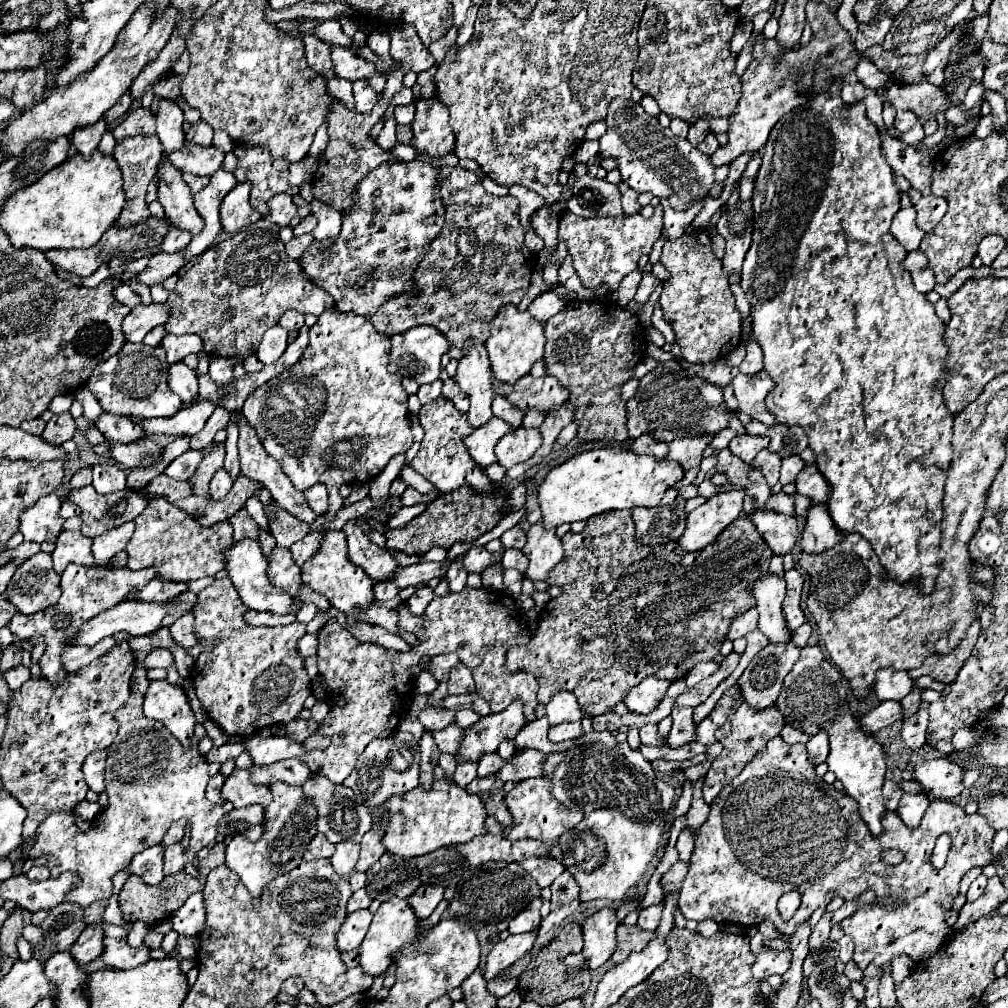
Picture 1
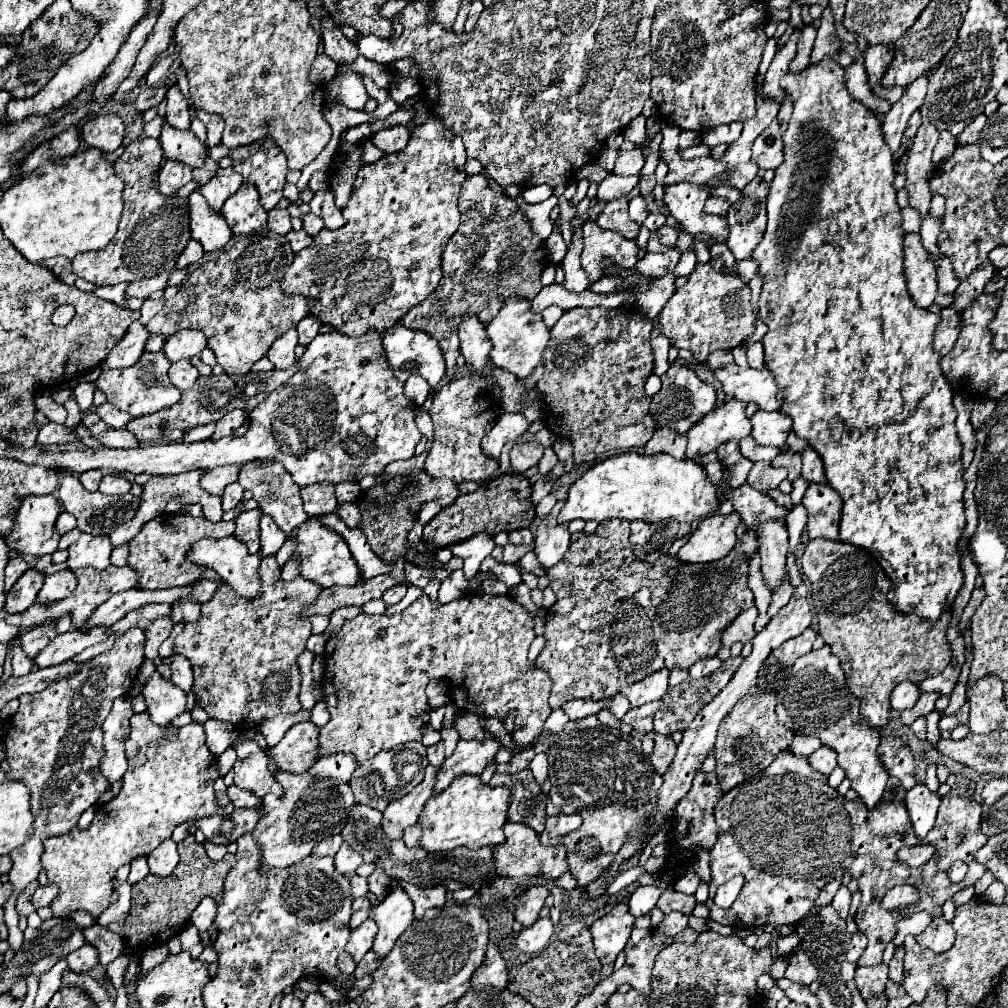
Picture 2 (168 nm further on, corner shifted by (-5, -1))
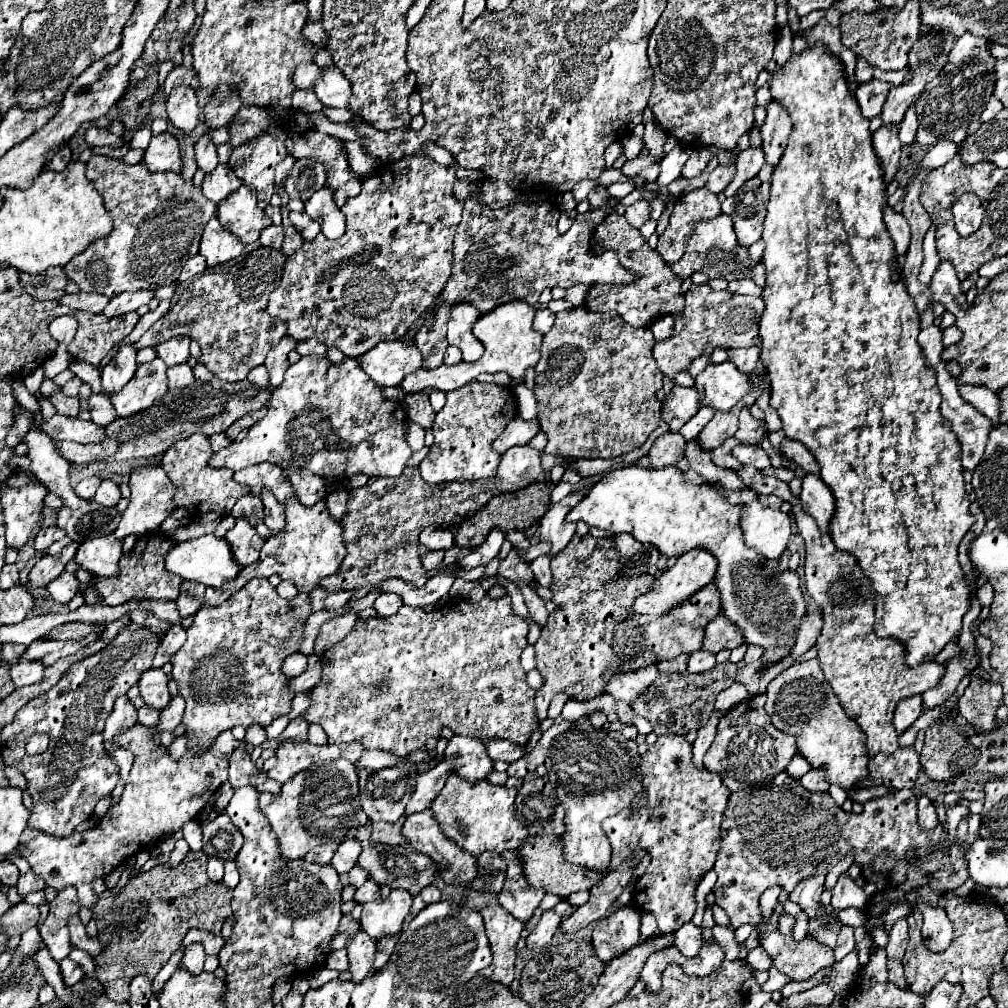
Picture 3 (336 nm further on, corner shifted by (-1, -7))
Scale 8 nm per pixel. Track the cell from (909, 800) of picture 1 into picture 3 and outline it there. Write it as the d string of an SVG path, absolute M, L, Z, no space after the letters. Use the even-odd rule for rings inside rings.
M921 795L917 799L917 823L919 823L921 829L935 829L937 823L939 823L935 807L925 795Z

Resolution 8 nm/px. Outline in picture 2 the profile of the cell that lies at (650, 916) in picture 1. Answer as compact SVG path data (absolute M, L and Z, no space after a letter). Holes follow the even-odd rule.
M669 913L669 915L665 915L665 921L659 925L657 931L665 933L667 937L675 937L683 929L687 929L687 915L683 915L683 913Z

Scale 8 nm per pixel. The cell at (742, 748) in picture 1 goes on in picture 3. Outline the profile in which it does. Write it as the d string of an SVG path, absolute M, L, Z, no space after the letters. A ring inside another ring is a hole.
M761 693L729 709L719 719L715 741L711 743L709 751L703 757L705 769L721 775L723 783L729 787L731 793L747 789L757 783L771 781L777 773L785 771L791 757L797 753L795 739L773 727L769 713L763 709L763 705L765 705L765 695Z

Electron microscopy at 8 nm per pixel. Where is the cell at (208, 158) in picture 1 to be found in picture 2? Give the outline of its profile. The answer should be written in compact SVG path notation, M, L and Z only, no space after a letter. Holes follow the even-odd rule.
M163 123L159 143L163 147L163 157L167 161L181 161L189 167L205 165L207 149L193 135L193 131L179 131L179 129L173 129L167 123Z

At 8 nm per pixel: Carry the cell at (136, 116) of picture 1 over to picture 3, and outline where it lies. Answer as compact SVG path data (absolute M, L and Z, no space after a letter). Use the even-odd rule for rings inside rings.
M93 155L87 161L87 177L93 179L95 187L103 193L115 229L107 239L99 239L91 243L83 253L75 255L65 265L67 277L77 283L81 291L95 291L107 297L115 297L123 291L157 289L161 285L175 283L185 261L197 255L203 227L215 215L217 205L205 199L201 189L195 189L191 181L183 181L179 173L153 173L143 163L127 165L117 157Z

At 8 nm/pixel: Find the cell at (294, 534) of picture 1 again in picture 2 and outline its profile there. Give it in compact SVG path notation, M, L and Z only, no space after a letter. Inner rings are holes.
M249 461L239 467L239 485L243 489L253 491L253 499L259 503L259 509L275 519L275 523L291 535L297 525L307 521L307 513L303 511L303 501L299 497L299 485L293 483L291 475L279 461Z

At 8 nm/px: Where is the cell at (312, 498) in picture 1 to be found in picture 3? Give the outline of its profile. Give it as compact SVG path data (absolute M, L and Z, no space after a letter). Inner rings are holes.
M285 471L285 475L289 477L297 499L305 505L305 507L313 507L315 503L323 501L327 497L327 485L321 477L309 473L309 471Z

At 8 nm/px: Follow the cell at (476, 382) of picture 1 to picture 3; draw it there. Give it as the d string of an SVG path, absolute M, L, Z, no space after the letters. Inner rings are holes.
M459 303L451 309L447 341L463 353L463 361L477 361L483 355L481 343L473 335L473 323L479 319L479 311L469 303Z

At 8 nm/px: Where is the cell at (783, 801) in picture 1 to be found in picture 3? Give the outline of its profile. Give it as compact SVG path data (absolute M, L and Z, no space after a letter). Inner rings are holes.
M781 771L771 783L737 791L729 797L721 823L721 851L713 867L719 877L713 887L715 905L729 915L731 929L745 923L757 925L761 919L759 897L767 887L779 885L791 893L803 879L827 875L831 867L855 851L855 863L861 867L863 879L879 887L865 907L865 929L869 937L873 929L883 927L883 915L889 907L909 903L925 917L925 947L941 953L953 941L953 927L937 901L969 879L965 851L979 839L979 821L979 815L973 815L969 807L957 803L947 809L945 827L939 823L933 831L921 831L917 827L917 797L911 789L867 801L859 815L847 813L835 805L829 793L805 791L797 779ZM965 815L969 815L969 839L959 847L955 843L955 827ZM945 829L947 837L941 841ZM931 849L933 855L929 855ZM907 851L915 853L913 861L907 859ZM953 871L957 871L957 877L951 877Z

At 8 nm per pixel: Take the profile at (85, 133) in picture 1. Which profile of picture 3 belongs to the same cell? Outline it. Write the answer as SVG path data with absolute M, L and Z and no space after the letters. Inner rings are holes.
M89 127L85 131L85 141L87 141L89 147L105 147L105 145L109 145L109 147L117 149L117 147L123 145L123 137L113 135L109 129L99 129L99 127Z

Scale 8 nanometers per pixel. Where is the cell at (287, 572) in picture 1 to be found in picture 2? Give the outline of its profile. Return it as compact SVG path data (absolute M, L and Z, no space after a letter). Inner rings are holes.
M275 555L261 559L261 595L259 599L237 597L229 585L221 583L221 589L209 603L201 605L201 617L195 625L187 625L173 641L173 655L189 659L195 685L193 693L199 707L215 707L207 711L211 719L221 719L233 725L255 728L263 719L279 713L295 713L301 709L299 689L301 673L297 667L297 655L305 651L311 637L311 623L301 613L315 603L321 593L321 585L297 577L293 581L281 581ZM229 607L255 607L247 611L231 611Z

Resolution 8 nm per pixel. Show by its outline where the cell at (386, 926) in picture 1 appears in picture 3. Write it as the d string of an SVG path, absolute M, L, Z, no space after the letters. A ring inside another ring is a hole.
M393 889L381 903L365 903L361 913L361 929L373 939L393 937L403 929L403 919L411 909L411 895L405 889Z

